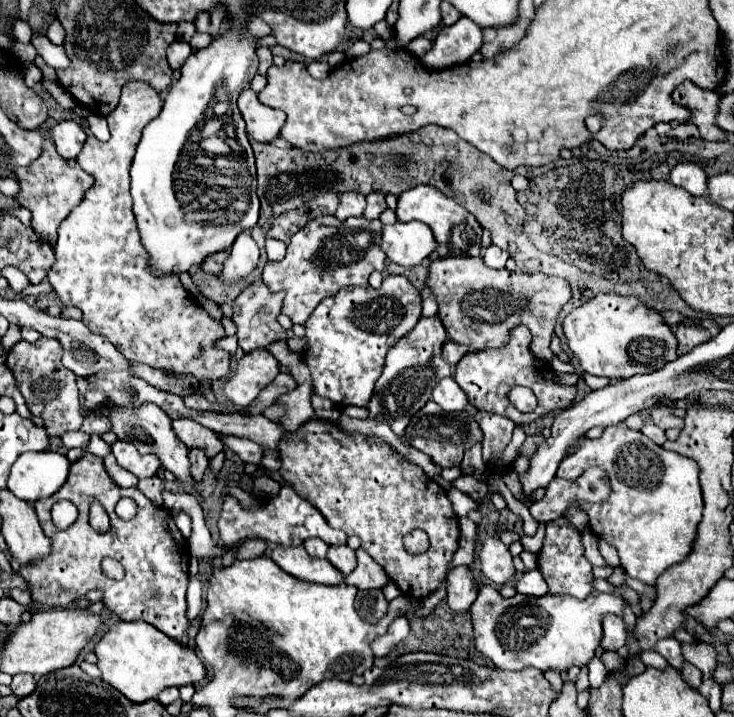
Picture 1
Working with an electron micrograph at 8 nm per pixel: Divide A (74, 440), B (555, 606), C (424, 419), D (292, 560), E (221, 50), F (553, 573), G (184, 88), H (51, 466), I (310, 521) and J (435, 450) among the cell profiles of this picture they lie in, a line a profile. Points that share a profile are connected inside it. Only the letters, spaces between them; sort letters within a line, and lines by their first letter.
A
B
C J
D
E G
F
H
I

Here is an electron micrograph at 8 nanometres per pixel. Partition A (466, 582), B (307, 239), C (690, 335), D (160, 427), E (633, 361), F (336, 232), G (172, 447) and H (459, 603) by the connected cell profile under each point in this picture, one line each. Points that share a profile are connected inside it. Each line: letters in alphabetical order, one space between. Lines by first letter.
A H
B F
C
D G
E

